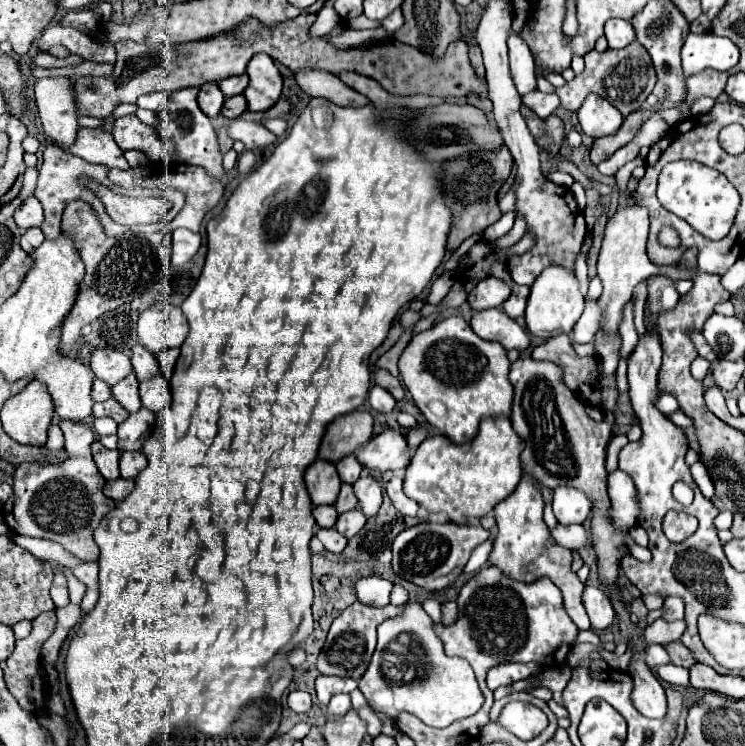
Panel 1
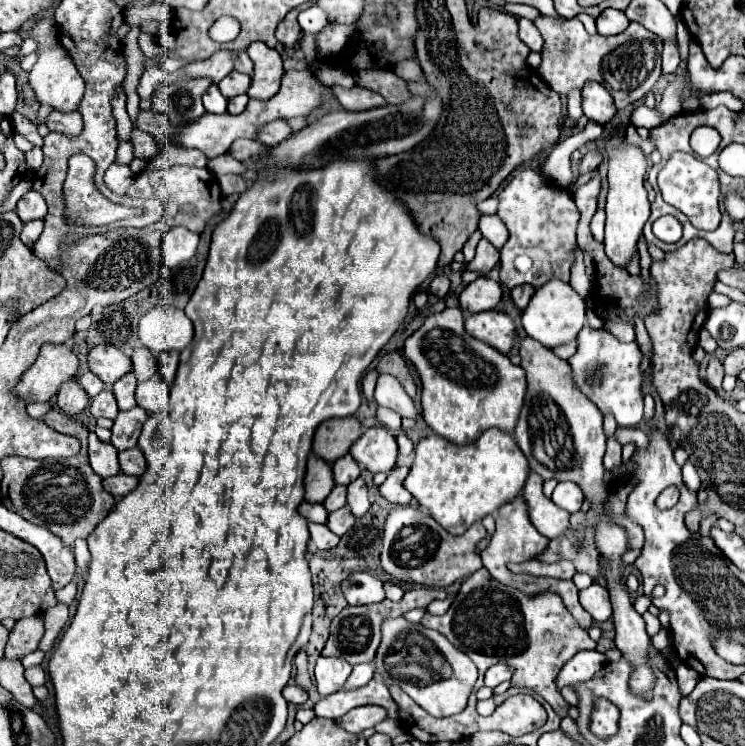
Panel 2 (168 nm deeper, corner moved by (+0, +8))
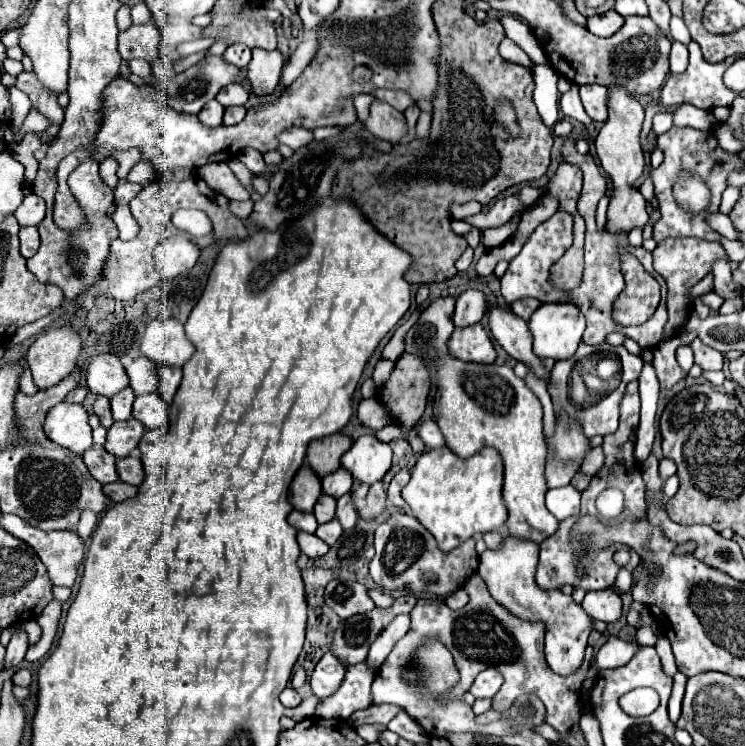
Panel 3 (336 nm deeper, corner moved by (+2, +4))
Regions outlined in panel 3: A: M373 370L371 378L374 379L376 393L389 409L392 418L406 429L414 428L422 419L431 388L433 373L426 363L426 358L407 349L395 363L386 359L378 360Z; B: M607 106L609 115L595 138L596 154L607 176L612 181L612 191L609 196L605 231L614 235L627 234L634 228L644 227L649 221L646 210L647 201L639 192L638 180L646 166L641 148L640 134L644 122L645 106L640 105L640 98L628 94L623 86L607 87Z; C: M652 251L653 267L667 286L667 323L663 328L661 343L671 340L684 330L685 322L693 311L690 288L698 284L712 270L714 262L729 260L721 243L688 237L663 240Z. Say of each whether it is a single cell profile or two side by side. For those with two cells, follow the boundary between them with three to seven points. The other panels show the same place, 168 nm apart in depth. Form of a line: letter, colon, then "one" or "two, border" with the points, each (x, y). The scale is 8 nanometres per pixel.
A: two, border (395, 363), (387, 380), (381, 396)
B: one
C: one

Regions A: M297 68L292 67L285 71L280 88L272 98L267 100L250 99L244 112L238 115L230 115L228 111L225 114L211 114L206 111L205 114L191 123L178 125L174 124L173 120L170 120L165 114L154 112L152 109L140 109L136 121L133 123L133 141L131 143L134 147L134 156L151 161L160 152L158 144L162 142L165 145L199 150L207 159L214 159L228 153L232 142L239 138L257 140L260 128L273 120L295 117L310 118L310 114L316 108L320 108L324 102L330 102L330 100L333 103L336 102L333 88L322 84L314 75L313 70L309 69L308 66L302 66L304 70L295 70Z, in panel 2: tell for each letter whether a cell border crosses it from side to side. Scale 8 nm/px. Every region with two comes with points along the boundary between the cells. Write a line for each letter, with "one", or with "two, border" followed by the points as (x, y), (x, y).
A: two, border (134, 128), (149, 134), (158, 143)

